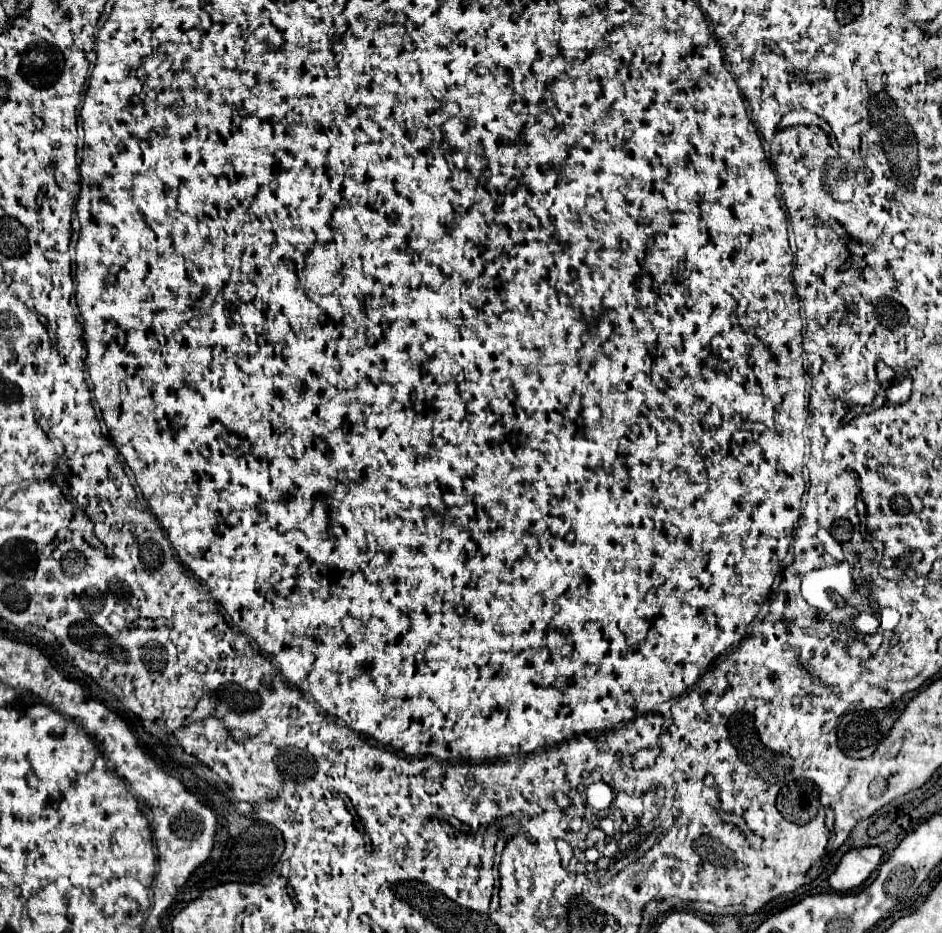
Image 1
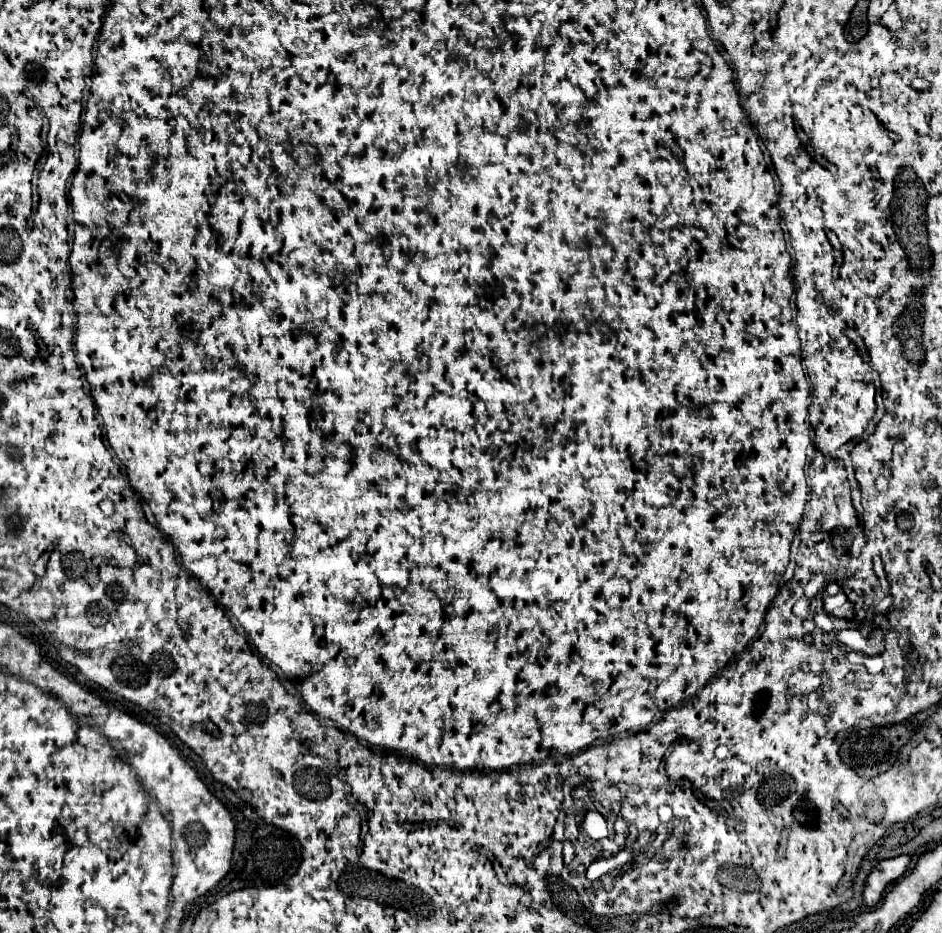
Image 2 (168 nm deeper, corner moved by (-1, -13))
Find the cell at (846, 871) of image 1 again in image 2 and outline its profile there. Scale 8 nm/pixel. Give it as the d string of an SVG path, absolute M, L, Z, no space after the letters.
M910 855L878 861L864 883L864 891L862 891L864 905L874 907L882 899L882 893L886 891L886 887L904 875L908 863L910 863Z

